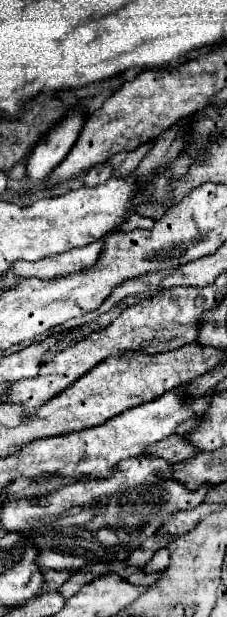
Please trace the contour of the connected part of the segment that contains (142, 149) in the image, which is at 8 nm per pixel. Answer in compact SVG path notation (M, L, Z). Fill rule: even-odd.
M147 141L147 143L141 143L137 149L133 151L121 151L117 155L113 155L109 159L109 163L113 165L115 169L115 177L127 177L129 173L133 173L139 165L139 161L147 155L147 151L153 147L153 141Z

